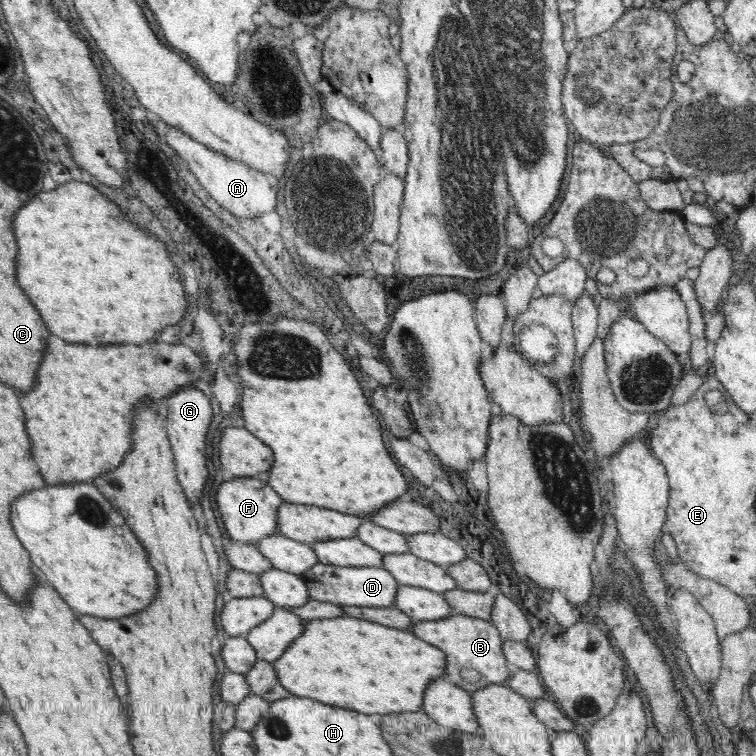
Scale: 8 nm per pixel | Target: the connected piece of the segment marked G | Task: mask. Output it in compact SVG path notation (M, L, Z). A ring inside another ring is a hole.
M184 386L180 388L174 396L170 396L166 400L166 416L165 422L167 437L171 446L173 454L173 460L175 463L175 470L184 494L188 497L188 501L194 510L200 513L200 496L202 496L202 490L206 486L206 478L208 478L208 468L206 466L206 434L208 432L208 426L212 422L212 402L208 400L208 396L205 396L204 392L200 388L195 386Z

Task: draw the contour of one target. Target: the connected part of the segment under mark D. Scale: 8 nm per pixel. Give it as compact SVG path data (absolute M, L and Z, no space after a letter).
M318 561L301 575L312 600L360 608L390 608L396 604L397 580L383 567L341 567Z

